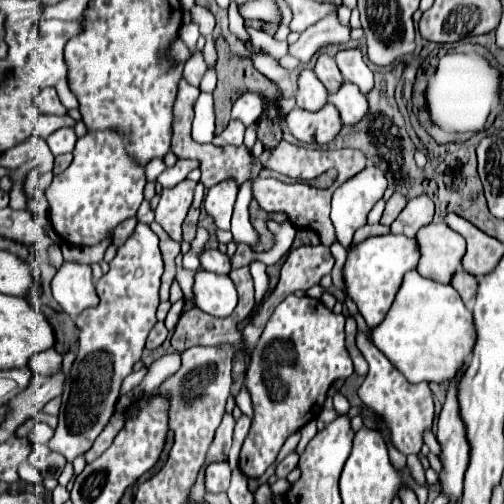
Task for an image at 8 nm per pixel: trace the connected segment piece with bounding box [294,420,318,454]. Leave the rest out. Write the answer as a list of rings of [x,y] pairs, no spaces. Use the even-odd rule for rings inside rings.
[[[310,420],[302,430],[300,430],[300,434],[302,434],[302,438],[300,438],[300,442],[298,442],[298,446],[296,446],[296,454],[302,454],[304,452],[304,448],[306,448],[306,444],[310,442],[310,438],[316,434],[318,430],[316,430],[316,420]]]

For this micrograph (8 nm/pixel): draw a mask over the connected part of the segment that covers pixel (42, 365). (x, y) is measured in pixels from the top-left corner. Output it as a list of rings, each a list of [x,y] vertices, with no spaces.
[[[44,350],[40,354],[34,354],[32,360],[28,362],[30,370],[42,376],[52,376],[60,364],[62,364],[62,356],[56,350]]]

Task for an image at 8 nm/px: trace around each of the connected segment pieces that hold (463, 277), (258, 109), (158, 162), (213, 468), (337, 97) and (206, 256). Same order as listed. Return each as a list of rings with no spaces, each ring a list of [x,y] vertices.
[[[456,270],[456,274],[452,274],[452,282],[450,282],[450,284],[452,284],[454,290],[460,294],[462,302],[470,308],[472,302],[474,302],[474,298],[476,298],[476,290],[478,290],[476,278],[474,278],[472,274],[464,272],[464,270]]]
[[[260,92],[242,94],[232,106],[232,118],[240,120],[244,126],[250,126],[264,110],[264,100]]]
[[[154,158],[154,160],[146,166],[146,178],[148,178],[148,182],[154,182],[164,170],[166,170],[166,166],[164,166],[162,158]]]
[[[214,462],[206,468],[206,492],[226,492],[230,486],[228,462]]]
[[[344,80],[336,94],[328,94],[328,104],[336,106],[342,124],[356,124],[368,114],[366,96],[352,86],[352,82]]]
[[[204,248],[200,254],[200,266],[204,270],[210,270],[210,272],[216,272],[216,274],[228,274],[230,272],[230,258],[226,254],[220,254],[218,250],[212,250],[212,248]]]

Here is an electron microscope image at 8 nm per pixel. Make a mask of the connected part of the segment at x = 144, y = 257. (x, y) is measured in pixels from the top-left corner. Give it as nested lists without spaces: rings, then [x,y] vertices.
[[[138,222],[134,232],[130,234],[130,238],[118,248],[114,260],[110,262],[110,272],[104,274],[96,282],[96,292],[100,298],[98,306],[84,310],[76,320],[76,326],[80,332],[78,352],[76,352],[76,360],[74,360],[70,376],[68,376],[68,390],[62,394],[62,406],[60,406],[60,414],[58,414],[56,434],[48,442],[48,448],[60,452],[68,462],[74,462],[74,458],[82,456],[86,450],[92,448],[92,442],[96,440],[100,430],[104,430],[104,426],[108,424],[108,420],[114,414],[122,382],[128,374],[132,374],[132,366],[142,356],[146,336],[152,330],[152,326],[156,324],[156,306],[160,302],[158,290],[160,290],[162,272],[164,272],[164,262],[162,262],[162,254],[158,248],[158,236],[150,230],[148,224]]]

